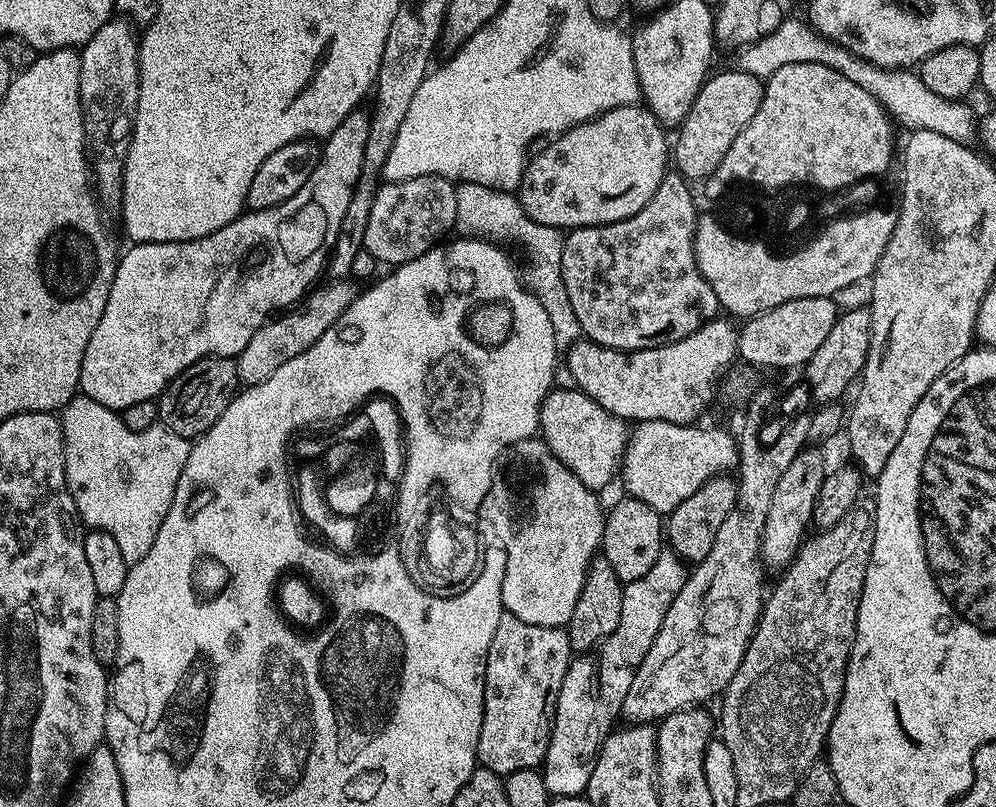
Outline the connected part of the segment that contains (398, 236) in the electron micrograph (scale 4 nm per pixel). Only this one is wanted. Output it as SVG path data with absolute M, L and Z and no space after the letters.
M419 176L384 182L377 187L374 206L370 206L364 251L374 254L381 265L405 264L437 247L455 226L456 184L453 181L441 176Z

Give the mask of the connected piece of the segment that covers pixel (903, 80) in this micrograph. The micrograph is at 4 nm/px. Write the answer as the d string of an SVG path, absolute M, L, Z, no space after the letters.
M832 40L820 42L820 48L828 48L828 56L788 56L788 66L794 66L794 62L814 62L830 66L830 70L838 70L838 74L842 74L842 78L850 78L854 86L862 86L862 90L866 90L866 94L875 98L899 127L901 124L902 127L908 128L909 133L930 130L934 134L942 134L942 138L950 138L954 142L966 145L971 145L977 139L978 116L977 113L972 113L968 102L947 100L940 94L934 94L934 90L926 87L926 82L922 82L922 78L915 71L878 68Z

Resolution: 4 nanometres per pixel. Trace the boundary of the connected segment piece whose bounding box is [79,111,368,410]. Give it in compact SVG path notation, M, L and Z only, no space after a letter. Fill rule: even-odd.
M356 111L350 113L340 123L340 126L326 137L325 144L328 145L322 148L319 153L310 178L306 178L306 186L302 186L302 190L298 190L298 194L294 194L294 198L286 198L286 202L282 202L278 206L263 208L257 212L245 211L243 214L236 216L234 222L222 226L222 230L214 230L214 234L203 236L197 240L133 243L132 249L125 256L123 253L117 259L114 282L110 286L110 298L106 298L106 310L102 310L102 318L98 322L98 326L94 326L94 334L90 334L90 342L86 342L86 354L82 358L82 370L80 371L79 391L83 395L89 396L94 402L117 410L123 410L136 402L156 400L160 393L164 391L165 386L194 362L205 360L207 356L230 356L233 358L239 356L242 350L246 350L246 342L250 342L250 338L254 338L256 330L264 325L269 317L281 310L291 309L293 305L303 300L309 289L317 283L317 281L315 282L316 275L322 272L325 267L328 253L334 246L334 238L338 238L338 226L342 226L342 217L346 215L346 206L350 206L352 192L355 190L360 177L360 166L357 160L364 155L364 146L360 141L363 141L367 133L368 124L360 124L360 120L356 120ZM343 140L356 140L356 145L353 148L346 149L340 156L339 148Z

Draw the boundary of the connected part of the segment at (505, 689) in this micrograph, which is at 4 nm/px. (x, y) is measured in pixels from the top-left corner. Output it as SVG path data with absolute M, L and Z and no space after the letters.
M507 614L500 617L498 630L494 630L494 638L490 638L484 671L484 717L476 747L476 755L483 767L503 778L514 770L539 769L543 765L552 733L552 719L556 716L558 690L562 690L562 678L566 678L566 670L573 659L574 653L564 628L534 626Z

